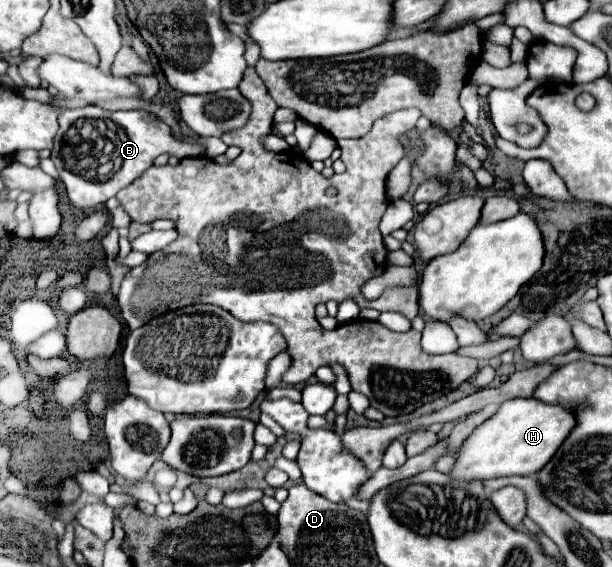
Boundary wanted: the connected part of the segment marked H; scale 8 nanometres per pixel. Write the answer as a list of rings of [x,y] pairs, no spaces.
[[[518,397],[500,405],[494,417],[482,423],[464,443],[456,457],[452,477],[464,481],[482,481],[504,475],[532,475],[540,471],[572,431],[576,417],[572,409],[548,405],[536,397]]]

